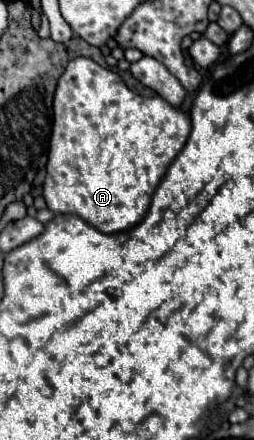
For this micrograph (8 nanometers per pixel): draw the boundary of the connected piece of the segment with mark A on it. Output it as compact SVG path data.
M87 57L73 59L61 75L53 101L53 117L47 177L43 183L47 207L55 213L79 215L103 233L127 231L143 221L161 177L191 133L191 119L187 113L171 107L159 95L143 97L133 93L115 71Z

